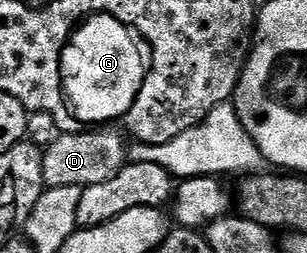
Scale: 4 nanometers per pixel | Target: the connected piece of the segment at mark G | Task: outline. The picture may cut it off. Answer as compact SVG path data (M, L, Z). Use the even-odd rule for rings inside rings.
M102 16L102 20L90 20L78 36L74 36L74 44L70 44L70 52L66 52L66 88L70 88L70 96L74 96L74 104L78 104L78 112L86 116L86 120L106 120L106 116L118 116L126 104L131 104L134 91L139 88L143 62L138 39L128 32L123 24Z

